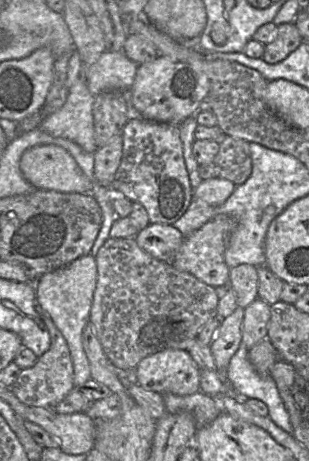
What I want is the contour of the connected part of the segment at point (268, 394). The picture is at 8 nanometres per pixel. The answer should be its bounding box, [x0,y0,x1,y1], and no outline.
[226,342,293,434]

